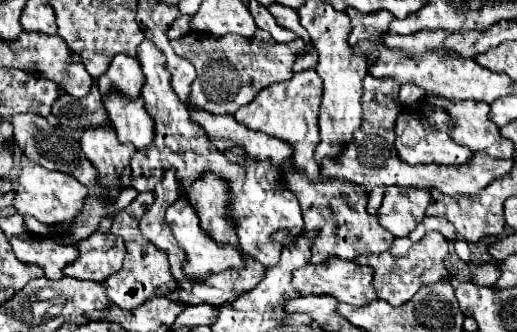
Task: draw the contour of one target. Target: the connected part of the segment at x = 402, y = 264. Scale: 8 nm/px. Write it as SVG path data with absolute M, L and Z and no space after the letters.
M428 232L428 236L424 236L416 244L416 248L412 248L412 252L408 252L408 256L396 258L390 252L382 252L382 254L372 254L372 256L358 256L356 262L374 268L372 286L374 286L378 298L390 302L392 306L402 306L422 286L436 284L436 282L448 282L450 280L448 268L444 266L444 256L446 254L448 254L448 240L444 240L444 236L440 236L440 232Z

